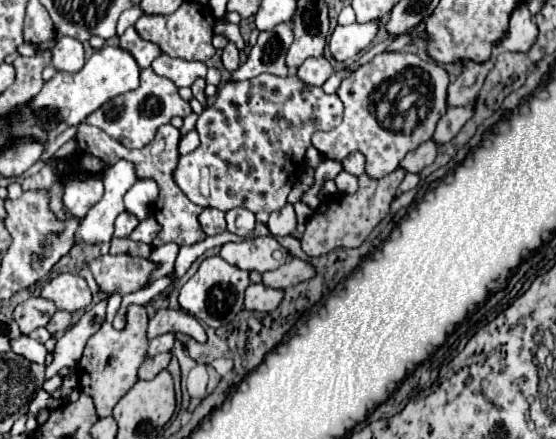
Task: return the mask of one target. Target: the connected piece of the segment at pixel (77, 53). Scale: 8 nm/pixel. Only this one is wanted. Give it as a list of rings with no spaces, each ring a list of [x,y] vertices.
[[[58,36],[54,54],[52,54],[52,64],[56,70],[64,72],[78,72],[84,66],[84,48],[80,40],[74,40],[70,36]]]

